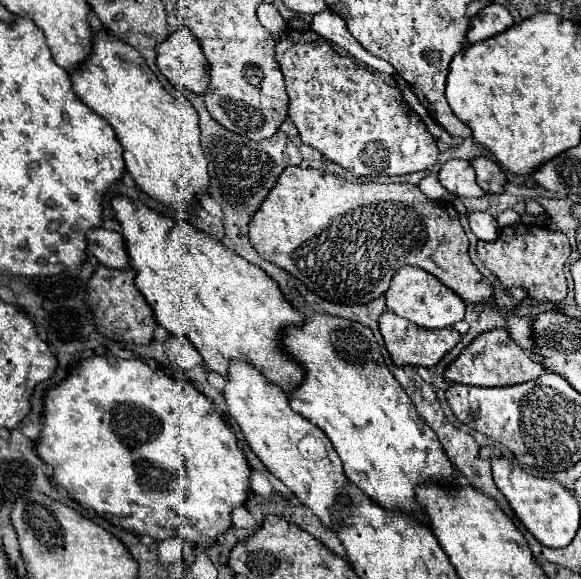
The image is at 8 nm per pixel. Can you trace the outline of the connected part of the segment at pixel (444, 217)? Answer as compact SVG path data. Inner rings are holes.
M288 167L282 171L282 175L276 181L276 187L268 193L268 197L264 199L264 203L260 205L258 213L252 217L250 221L250 243L254 245L254 249L258 251L258 255L262 255L266 261L278 265L280 269L288 271L290 275L294 275L296 279L300 279L312 293L328 299L328 301L336 301L336 303L346 303L346 305L364 305L374 301L376 297L384 295L392 275L404 267L404 265L414 265L414 267L422 267L424 271L432 273L434 277L438 277L448 289L452 289L456 295L460 295L466 303L470 301L488 301L488 297L492 295L492 287L490 281L476 269L476 265L470 261L468 257L468 237L458 221L458 213L452 211L454 205L446 199L438 199L432 201L426 195L422 195L422 191L416 185L408 185L408 183L400 183L400 185L384 185L384 183L350 183L338 175L330 175L330 173L322 173L320 169L300 169L300 167Z

